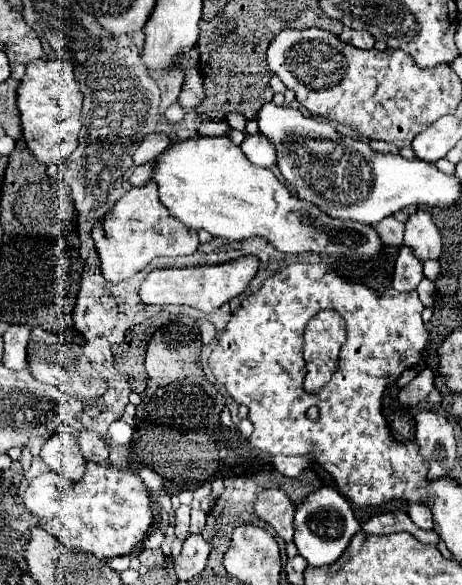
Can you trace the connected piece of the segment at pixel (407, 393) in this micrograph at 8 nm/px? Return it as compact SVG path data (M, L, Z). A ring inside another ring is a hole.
M420 371L404 389L398 393L398 401L406 407L418 407L434 389L434 371Z

